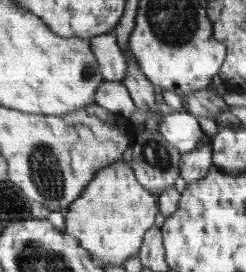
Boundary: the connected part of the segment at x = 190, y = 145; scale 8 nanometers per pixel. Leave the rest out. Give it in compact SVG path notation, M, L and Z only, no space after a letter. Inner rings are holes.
M170 112L160 123L160 133L182 155L195 151L208 140L200 121L189 112Z

